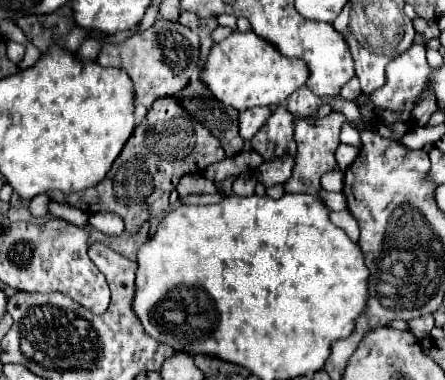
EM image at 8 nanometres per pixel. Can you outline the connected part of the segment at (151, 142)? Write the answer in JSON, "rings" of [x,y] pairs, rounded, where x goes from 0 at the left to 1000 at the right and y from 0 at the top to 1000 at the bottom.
{"rings":[[[357,255],[357,266],[339,276],[326,318],[299,339],[299,355],[285,371],[285,397],[272,397],[272,424],[258,424],[249,455],[213,487],[218,508],[196,497],[187,508],[169,508],[169,518],[164,508],[133,503],[110,503],[106,513],[115,529],[160,545],[169,539],[187,561],[263,561],[281,576],[285,608],[303,613],[335,571],[375,555],[380,508],[398,492],[411,461],[456,450],[465,434],[501,418],[506,397],[492,382],[492,366],[407,282],[402,255]]]}

